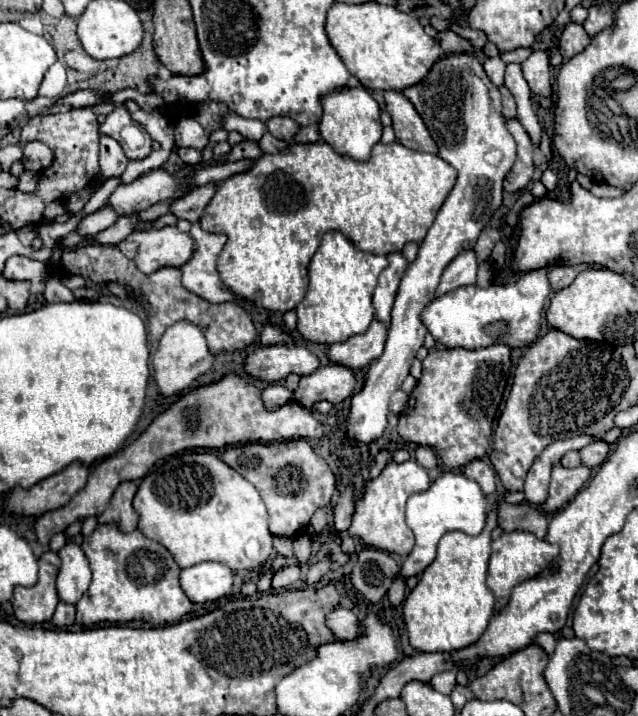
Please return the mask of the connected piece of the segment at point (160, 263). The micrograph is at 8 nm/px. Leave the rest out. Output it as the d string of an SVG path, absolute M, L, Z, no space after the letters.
M176 226L160 230L134 230L126 236L118 250L128 256L144 272L156 272L164 266L184 266L194 254L194 240L188 232L180 232Z

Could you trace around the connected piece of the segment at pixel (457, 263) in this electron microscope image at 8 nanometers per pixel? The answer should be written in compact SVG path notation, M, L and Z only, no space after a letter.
M474 250L472 252L462 252L442 272L440 284L436 288L436 296L442 296L442 294L446 294L450 290L456 290L460 286L476 284L476 272L478 272L478 262L476 262L476 256L474 256Z

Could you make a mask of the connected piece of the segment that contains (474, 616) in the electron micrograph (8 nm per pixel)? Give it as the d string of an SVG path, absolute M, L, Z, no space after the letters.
M496 510L488 514L488 524L478 536L448 532L438 544L436 560L422 572L420 582L404 602L404 622L410 644L422 652L452 652L474 644L486 630L494 614L494 596L486 586L490 560L490 532L496 528Z

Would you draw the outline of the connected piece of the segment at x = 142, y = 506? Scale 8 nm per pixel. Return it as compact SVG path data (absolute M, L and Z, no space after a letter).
M186 452L154 466L134 496L134 508L140 514L138 528L164 544L180 568L214 560L232 570L254 570L274 552L260 494L212 452Z

